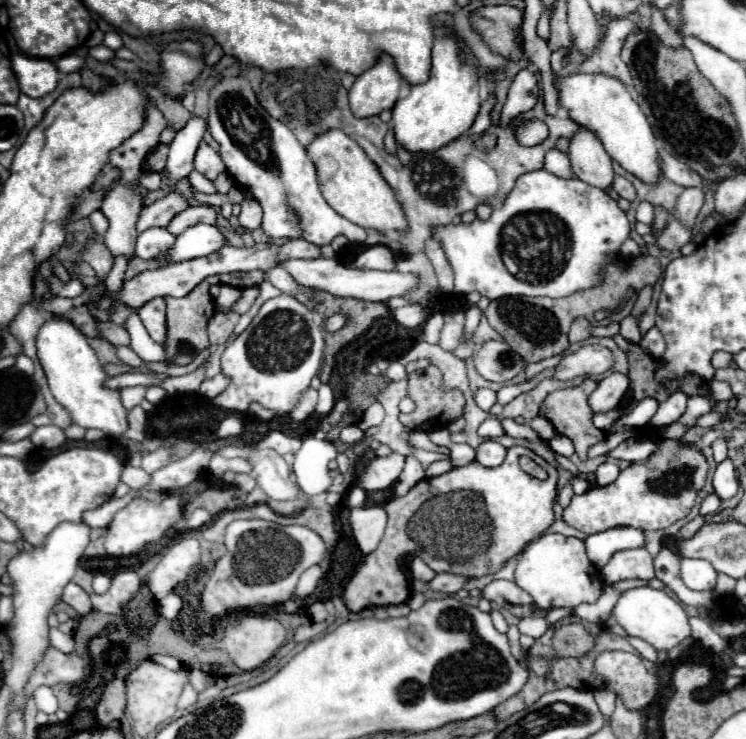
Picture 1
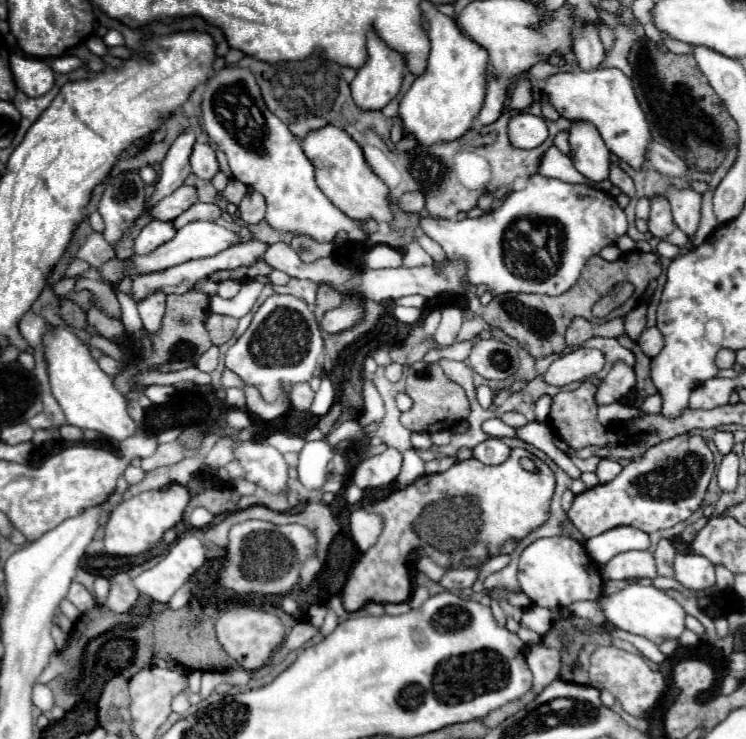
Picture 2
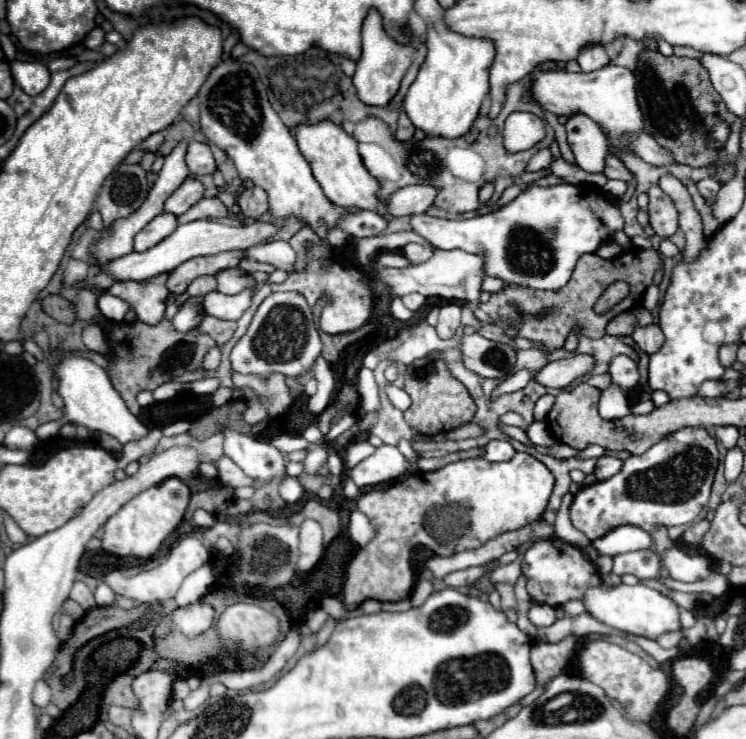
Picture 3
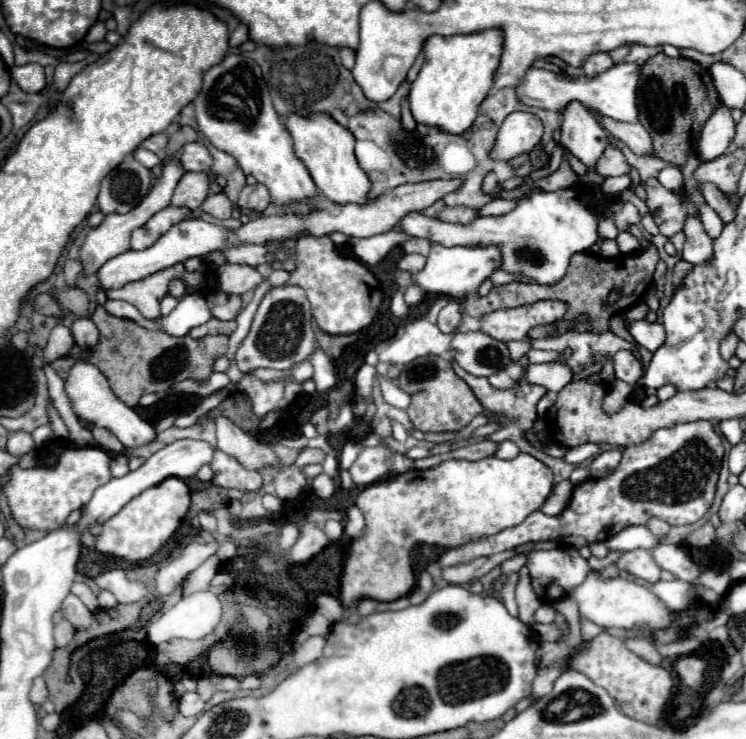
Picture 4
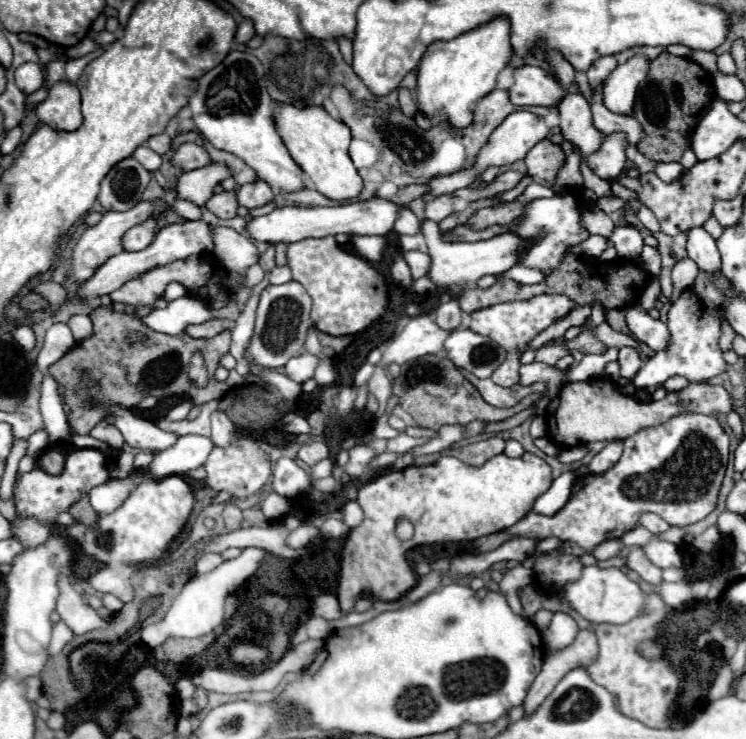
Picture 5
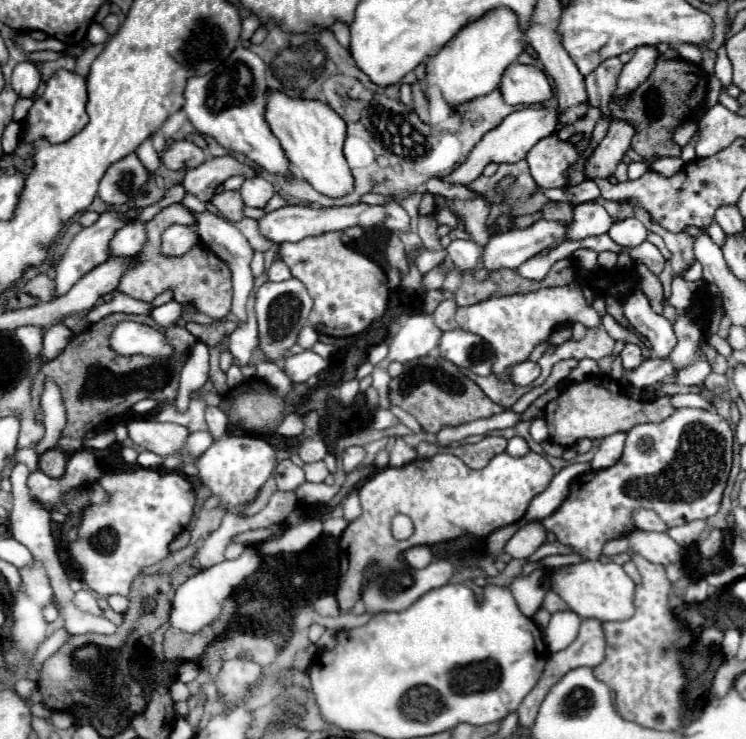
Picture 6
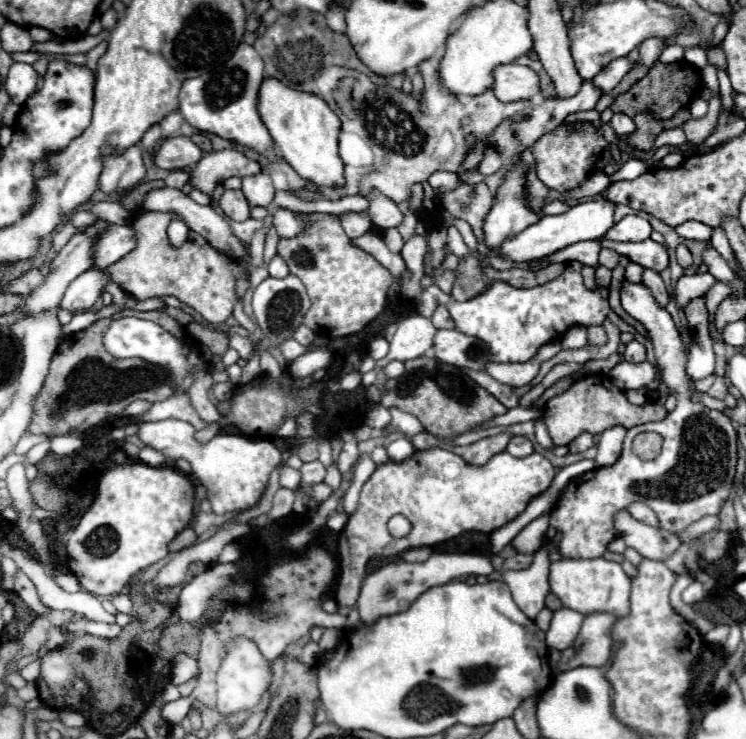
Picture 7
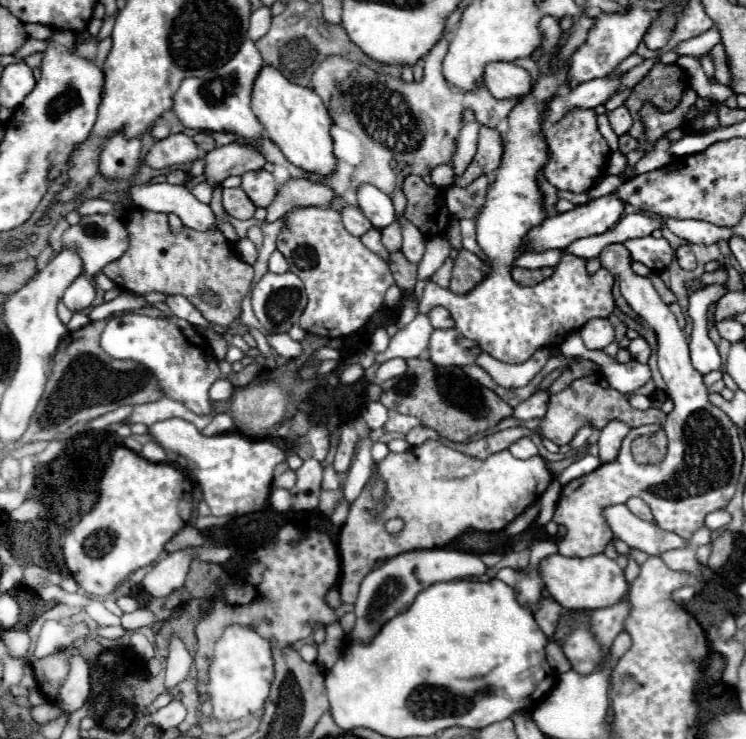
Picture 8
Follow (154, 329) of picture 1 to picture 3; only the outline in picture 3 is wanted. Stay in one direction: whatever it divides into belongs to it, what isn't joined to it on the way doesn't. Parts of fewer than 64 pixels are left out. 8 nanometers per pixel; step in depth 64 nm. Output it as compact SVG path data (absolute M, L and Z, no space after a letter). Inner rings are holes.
M164 272L146 282L114 282L108 292L132 304L136 316L144 324L158 324L164 318L164 306L168 298L166 278L168 274Z

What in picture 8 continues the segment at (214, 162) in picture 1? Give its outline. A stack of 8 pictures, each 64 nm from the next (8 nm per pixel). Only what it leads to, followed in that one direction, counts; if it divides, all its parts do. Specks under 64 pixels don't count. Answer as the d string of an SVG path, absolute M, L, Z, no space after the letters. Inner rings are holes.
M170 134L164 140L156 140L144 162L150 168L170 168L174 164L188 164L198 158L198 148L186 134Z

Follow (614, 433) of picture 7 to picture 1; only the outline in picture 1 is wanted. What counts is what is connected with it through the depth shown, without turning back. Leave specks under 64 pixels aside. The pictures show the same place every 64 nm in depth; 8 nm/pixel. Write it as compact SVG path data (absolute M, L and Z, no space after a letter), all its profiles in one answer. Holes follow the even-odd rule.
M604 462L604 464L600 464L598 470L596 470L596 482L598 482L600 486L602 486L602 484L610 484L610 482L616 480L618 474L620 474L620 468L618 468L616 464Z

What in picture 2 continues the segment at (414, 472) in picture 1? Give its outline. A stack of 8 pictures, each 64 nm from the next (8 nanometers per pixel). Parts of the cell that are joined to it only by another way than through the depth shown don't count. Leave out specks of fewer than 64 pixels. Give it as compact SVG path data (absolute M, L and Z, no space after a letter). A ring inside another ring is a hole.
M414 448L404 450L402 456L404 456L404 466L402 466L402 472L400 472L398 480L396 480L398 488L404 488L404 486L412 484L416 478L420 478L424 474L424 462L420 460L420 456L418 456L418 452Z

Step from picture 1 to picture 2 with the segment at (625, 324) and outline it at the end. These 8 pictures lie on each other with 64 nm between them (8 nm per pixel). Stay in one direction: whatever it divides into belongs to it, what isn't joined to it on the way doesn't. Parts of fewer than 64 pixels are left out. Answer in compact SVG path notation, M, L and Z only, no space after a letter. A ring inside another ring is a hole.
M638 304L632 312L626 314L626 334L636 340L638 334L646 328L646 304Z

